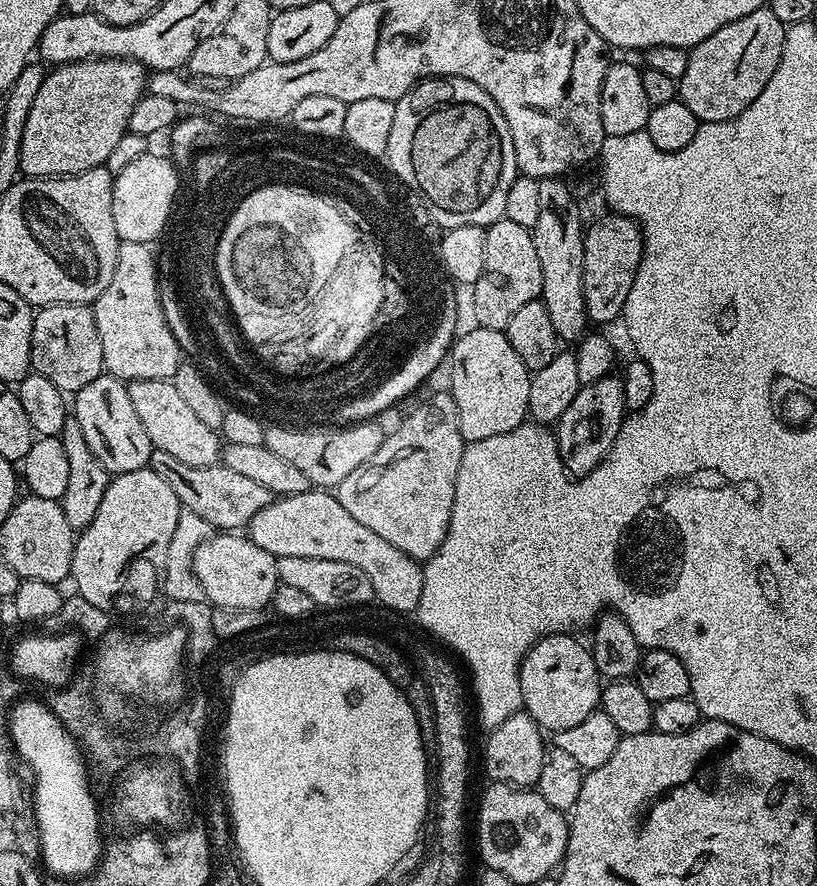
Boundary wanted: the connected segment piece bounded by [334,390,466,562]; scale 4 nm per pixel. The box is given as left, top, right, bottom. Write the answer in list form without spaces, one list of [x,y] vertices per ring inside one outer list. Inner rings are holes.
[[[444,390],[437,396],[429,398],[425,404],[420,404],[393,432],[389,431],[384,437],[382,446],[378,446],[378,454],[374,454],[374,458],[370,458],[370,462],[362,462],[362,466],[358,466],[358,470],[346,474],[346,478],[342,478],[342,482],[336,485],[334,495],[338,502],[342,502],[342,506],[346,506],[346,510],[357,522],[362,522],[362,526],[366,526],[369,530],[374,530],[374,534],[378,534],[378,538],[386,538],[386,542],[390,542],[390,546],[398,546],[398,550],[402,550],[410,558],[421,562],[427,562],[432,555],[438,550],[438,546],[444,540],[444,535],[448,529],[450,522],[450,514],[454,506],[454,486],[458,478],[458,466],[462,462],[462,454],[464,453],[464,445],[466,441],[462,438],[460,427],[458,426],[458,406],[454,402],[451,391]]]

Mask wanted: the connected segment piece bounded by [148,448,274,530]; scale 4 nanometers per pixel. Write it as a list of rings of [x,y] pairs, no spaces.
[[[153,448],[148,467],[154,470],[178,494],[181,505],[204,518],[216,530],[240,530],[252,523],[254,514],[271,504],[274,493],[266,490],[266,486],[237,474],[225,464],[211,464],[210,466],[186,466],[186,462],[178,462],[166,450]]]

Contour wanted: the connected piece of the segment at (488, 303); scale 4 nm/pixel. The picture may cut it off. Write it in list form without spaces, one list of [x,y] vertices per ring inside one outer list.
[[[503,218],[484,229],[486,258],[482,258],[482,274],[472,292],[472,316],[481,328],[504,332],[510,318],[526,302],[540,299],[542,266],[538,266],[538,250],[534,250],[531,231]]]

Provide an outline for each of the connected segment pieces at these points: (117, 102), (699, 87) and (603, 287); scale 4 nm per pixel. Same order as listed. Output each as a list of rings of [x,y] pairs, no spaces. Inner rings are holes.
[[[93,58],[91,60],[79,60],[73,64],[61,64],[53,67],[45,75],[42,86],[38,86],[38,94],[34,97],[34,106],[30,106],[30,114],[26,117],[26,130],[22,130],[22,154],[20,155],[20,170],[25,177],[43,178],[45,176],[73,176],[79,172],[85,172],[91,168],[104,166],[114,146],[121,141],[122,136],[128,131],[130,114],[134,114],[134,106],[146,94],[146,69],[136,60],[119,60],[118,58]]]
[[[765,6],[738,18],[738,22],[730,22],[730,26],[722,26],[722,30],[714,30],[710,38],[691,48],[686,72],[678,81],[678,98],[690,106],[690,114],[706,124],[726,122],[742,114],[766,90],[766,82],[770,82],[782,58],[785,27]]]
[[[607,215],[585,227],[582,250],[584,305],[589,321],[596,326],[621,319],[626,294],[630,294],[630,286],[634,286],[634,274],[638,274],[644,253],[644,236],[640,233],[640,225],[629,216]]]

